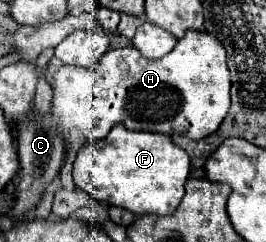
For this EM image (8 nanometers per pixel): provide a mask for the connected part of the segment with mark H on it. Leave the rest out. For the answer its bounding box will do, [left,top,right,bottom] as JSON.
[50,31,230,143]

